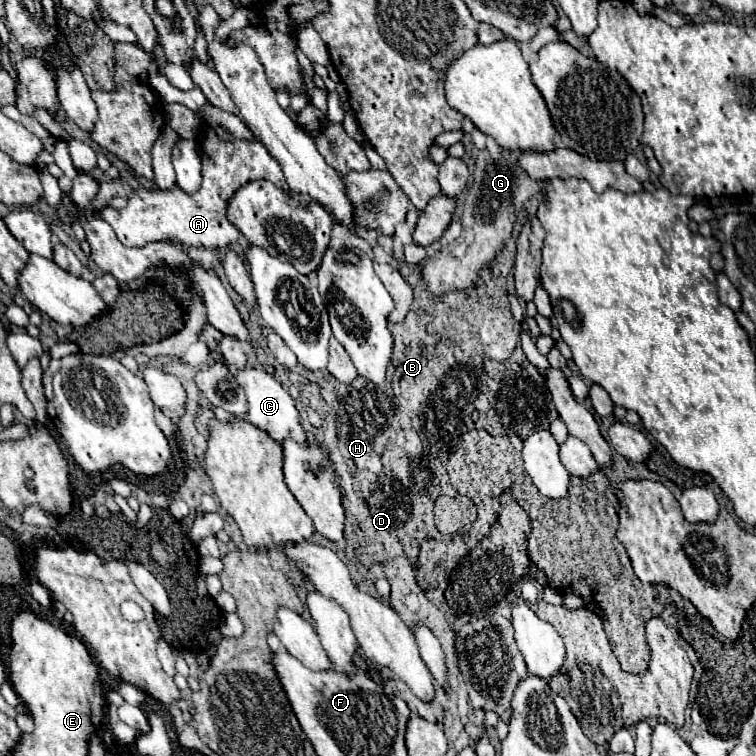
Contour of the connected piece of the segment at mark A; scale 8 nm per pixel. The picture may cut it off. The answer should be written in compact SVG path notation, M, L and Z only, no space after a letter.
M207 127L201 137L203 149L203 183L201 189L193 195L185 195L179 187L173 191L153 191L143 189L131 173L120 174L123 183L135 187L137 195L129 197L127 207L113 209L105 207L101 211L91 211L91 215L99 215L99 219L107 221L117 239L125 247L143 247L153 241L171 241L189 247L205 247L205 249L223 249L229 243L235 243L241 233L235 225L227 221L227 203L233 193L253 179L269 179L277 187L289 191L283 171L262 143L249 143L235 139L223 127Z

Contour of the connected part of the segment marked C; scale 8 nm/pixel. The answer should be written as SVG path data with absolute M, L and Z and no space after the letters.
M245 367L243 371L233 371L233 375L247 395L247 417L245 419L251 425L259 427L261 431L267 431L267 435L275 439L277 443L283 443L285 439L295 439L295 443L307 445L305 431L299 423L299 411L295 409L295 401L275 377L271 377L269 373L261 369L251 369L251 367Z

